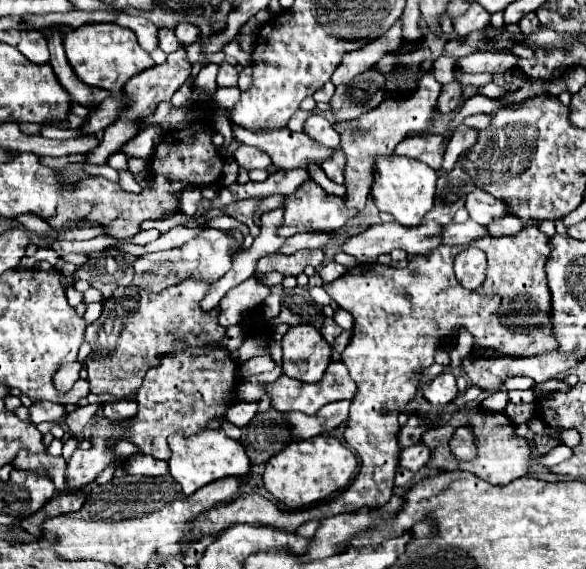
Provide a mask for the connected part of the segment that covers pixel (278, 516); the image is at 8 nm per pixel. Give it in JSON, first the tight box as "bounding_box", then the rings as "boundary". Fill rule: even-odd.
{"bounding_box":[193,225,557,541],"boundary":[[[527,225],[515,235],[505,235],[505,237],[481,237],[475,239],[471,245],[479,247],[481,251],[487,253],[487,271],[485,271],[485,281],[479,289],[469,291],[465,289],[453,273],[453,261],[455,255],[461,251],[457,245],[455,247],[435,247],[427,255],[417,255],[409,261],[405,269],[395,269],[389,265],[379,265],[379,263],[361,263],[353,269],[349,269],[343,277],[339,277],[333,283],[325,283],[323,289],[329,293],[333,301],[339,303],[341,309],[351,311],[355,317],[353,325],[353,337],[347,349],[343,351],[343,363],[349,369],[349,375],[357,383],[359,391],[355,399],[351,401],[351,413],[347,419],[345,427],[345,441],[347,445],[359,455],[361,459],[361,469],[353,483],[333,497],[331,501],[325,501],[321,505],[313,505],[309,509],[281,509],[273,501],[267,501],[265,497],[253,493],[253,495],[239,495],[227,505],[213,507],[193,521],[193,539],[201,541],[203,537],[215,537],[217,533],[225,531],[231,525],[237,523],[247,523],[247,525],[265,525],[273,527],[279,531],[295,531],[299,525],[303,525],[309,519],[323,519],[329,515],[339,515],[339,513],[353,513],[357,509],[379,509],[385,503],[389,503],[393,495],[393,477],[397,471],[397,461],[401,447],[397,443],[397,431],[399,423],[397,417],[403,413],[405,405],[415,397],[419,383],[423,381],[421,371],[429,365],[433,365],[433,355],[437,349],[445,345],[455,345],[459,329],[467,329],[473,335],[473,351],[469,357],[473,359],[489,359],[489,357],[535,357],[543,353],[557,351],[557,339],[553,333],[551,325],[551,293],[547,285],[547,273],[545,273],[545,261],[551,253],[549,249],[549,237],[537,229],[537,225]]]}

